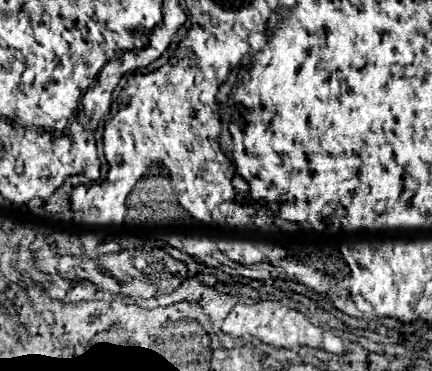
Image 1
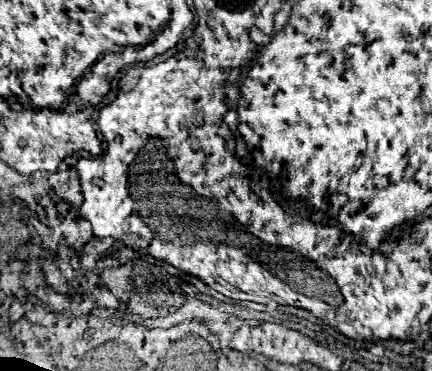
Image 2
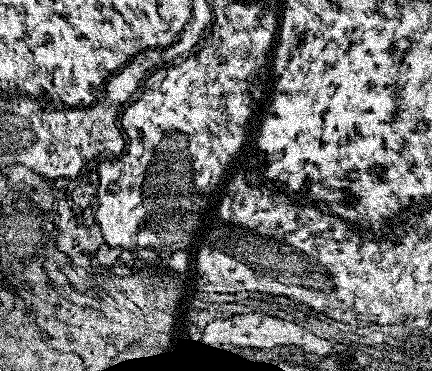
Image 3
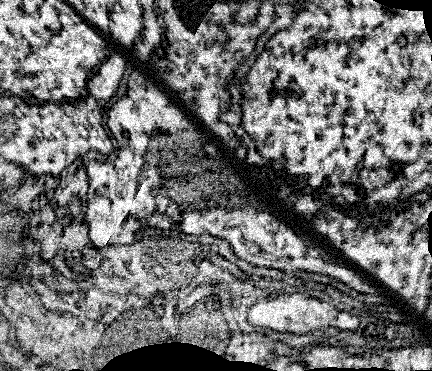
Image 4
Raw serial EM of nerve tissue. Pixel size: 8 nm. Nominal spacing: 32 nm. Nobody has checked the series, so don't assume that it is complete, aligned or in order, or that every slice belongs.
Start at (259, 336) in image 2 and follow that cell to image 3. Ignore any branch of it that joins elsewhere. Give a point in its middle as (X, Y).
(253, 330)

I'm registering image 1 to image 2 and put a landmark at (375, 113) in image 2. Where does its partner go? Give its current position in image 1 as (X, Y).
(369, 136)

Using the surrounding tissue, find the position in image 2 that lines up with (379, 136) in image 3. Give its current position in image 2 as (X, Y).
(408, 141)

